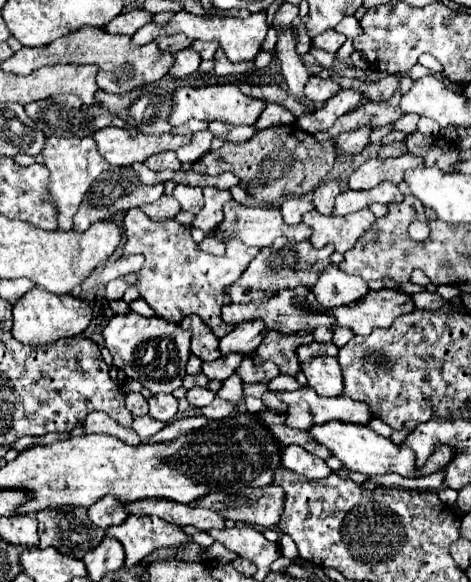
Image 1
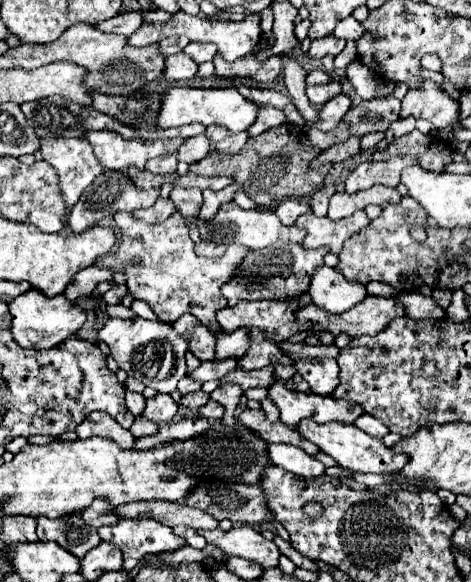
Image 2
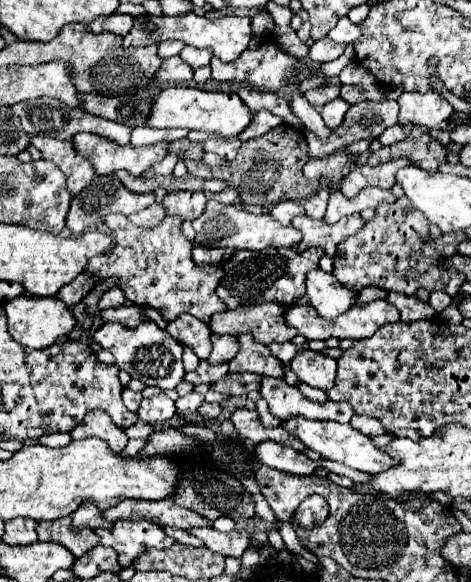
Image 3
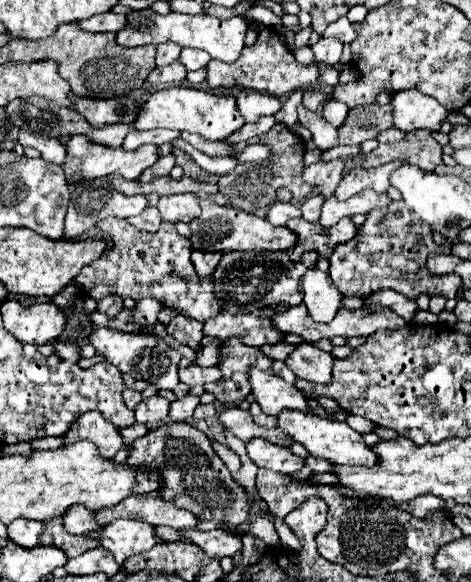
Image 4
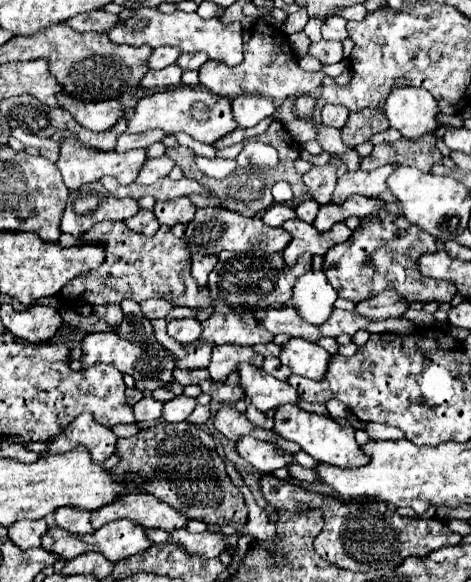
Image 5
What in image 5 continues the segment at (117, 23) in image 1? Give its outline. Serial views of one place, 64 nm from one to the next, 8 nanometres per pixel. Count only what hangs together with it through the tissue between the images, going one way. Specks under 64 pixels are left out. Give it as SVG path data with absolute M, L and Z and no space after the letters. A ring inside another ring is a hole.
M96 10L96 12L84 14L84 16L74 16L72 20L66 20L66 24L74 30L80 30L80 32L88 32L88 30L108 32L110 28L114 28L118 24L118 14Z

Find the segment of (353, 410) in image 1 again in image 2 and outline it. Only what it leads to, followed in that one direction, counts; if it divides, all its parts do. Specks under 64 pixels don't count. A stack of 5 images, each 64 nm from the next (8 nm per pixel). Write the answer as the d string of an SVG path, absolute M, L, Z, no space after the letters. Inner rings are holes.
M278 380L268 388L268 396L282 410L280 420L290 428L296 428L302 420L314 420L318 424L338 420L344 424L354 424L356 418L364 414L364 408L360 404L352 404L348 400L338 400L332 396L324 398L312 392L286 390Z

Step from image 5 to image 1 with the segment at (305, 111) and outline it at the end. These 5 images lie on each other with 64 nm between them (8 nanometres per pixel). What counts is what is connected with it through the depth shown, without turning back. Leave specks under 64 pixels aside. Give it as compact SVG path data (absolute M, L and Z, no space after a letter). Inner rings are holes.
M310 76L306 88L304 88L304 94L310 102L314 104L324 104L326 100L330 100L336 92L340 90L340 84L336 84L334 80L320 80L316 76Z

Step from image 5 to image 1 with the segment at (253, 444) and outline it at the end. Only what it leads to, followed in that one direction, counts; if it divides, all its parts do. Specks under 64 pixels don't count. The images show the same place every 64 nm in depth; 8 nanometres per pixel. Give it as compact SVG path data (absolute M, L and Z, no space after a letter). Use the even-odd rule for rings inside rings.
M284 446L282 466L306 476L308 480L322 480L332 474L332 470L326 466L326 462L318 456L312 456L300 446Z

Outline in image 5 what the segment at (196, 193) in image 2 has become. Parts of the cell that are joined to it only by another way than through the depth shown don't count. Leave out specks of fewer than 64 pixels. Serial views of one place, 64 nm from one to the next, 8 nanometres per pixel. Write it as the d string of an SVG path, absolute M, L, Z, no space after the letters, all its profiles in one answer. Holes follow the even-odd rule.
M182 196L182 198L176 198L176 200L156 202L154 212L156 212L156 218L158 218L160 224L174 226L178 222L188 224L196 214L196 206L190 202L190 198Z

